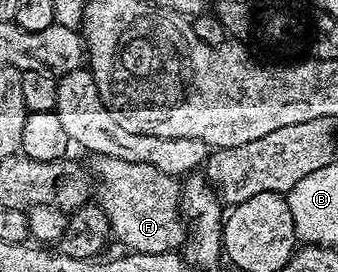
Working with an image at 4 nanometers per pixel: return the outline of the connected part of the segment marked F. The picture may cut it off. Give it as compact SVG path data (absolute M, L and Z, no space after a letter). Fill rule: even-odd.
M110 155L93 156L91 161L90 173L98 182L94 189L95 200L108 216L111 236L115 240L117 237L125 250L170 253L183 246L186 222L180 211L182 185L177 178L158 171L158 167L150 163L126 163L126 159L114 159Z

